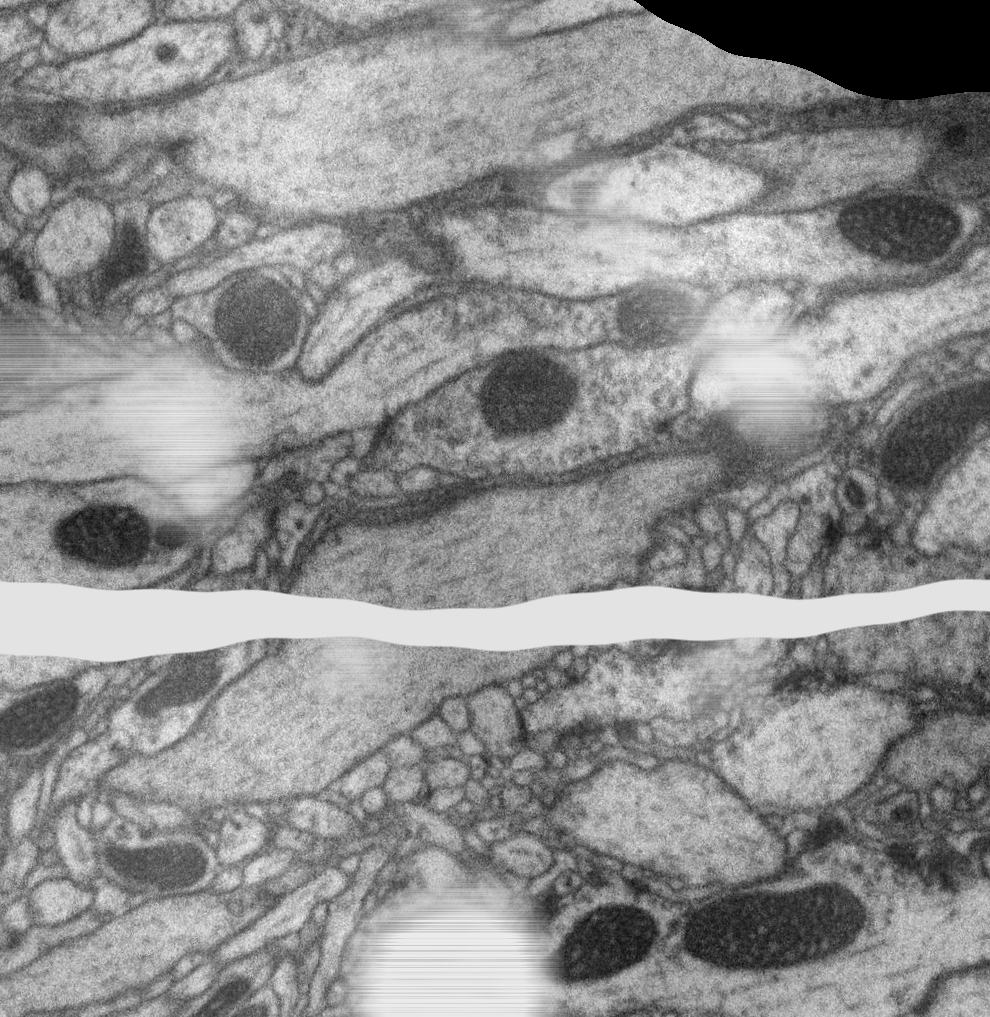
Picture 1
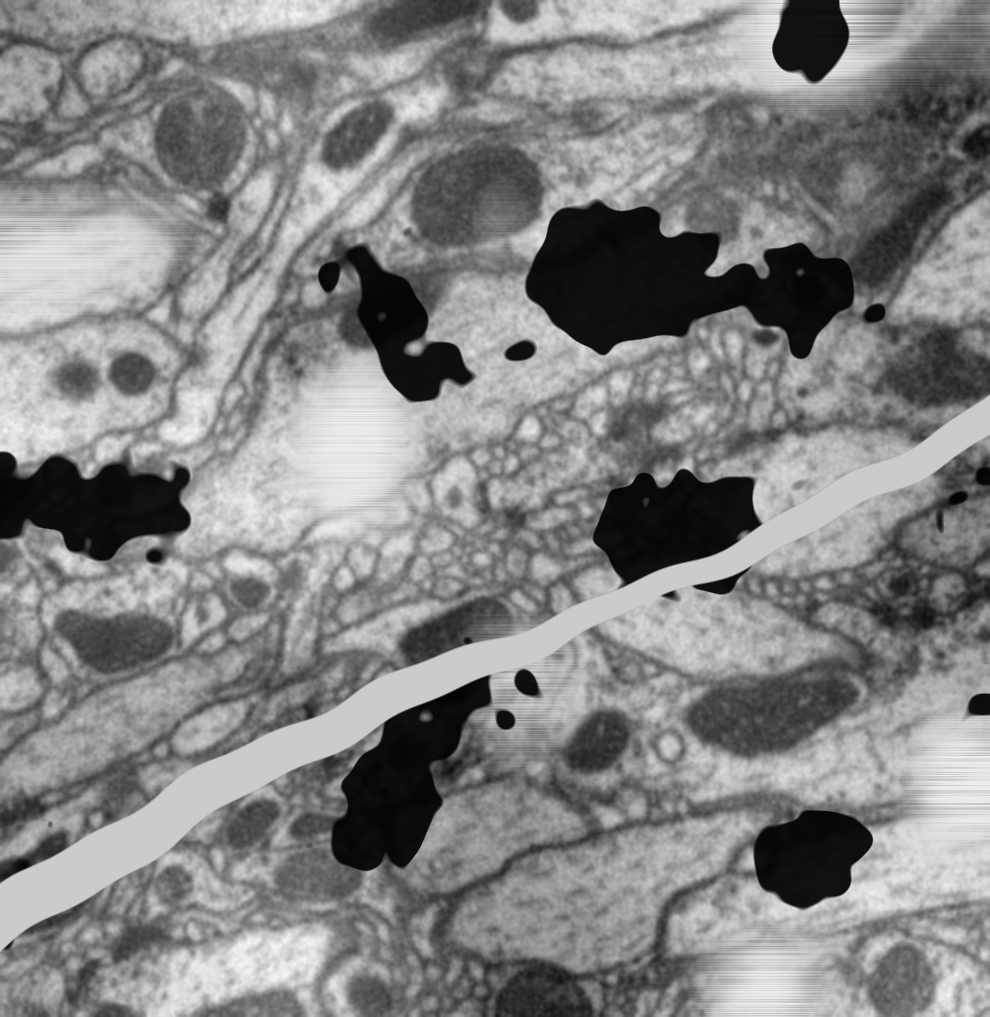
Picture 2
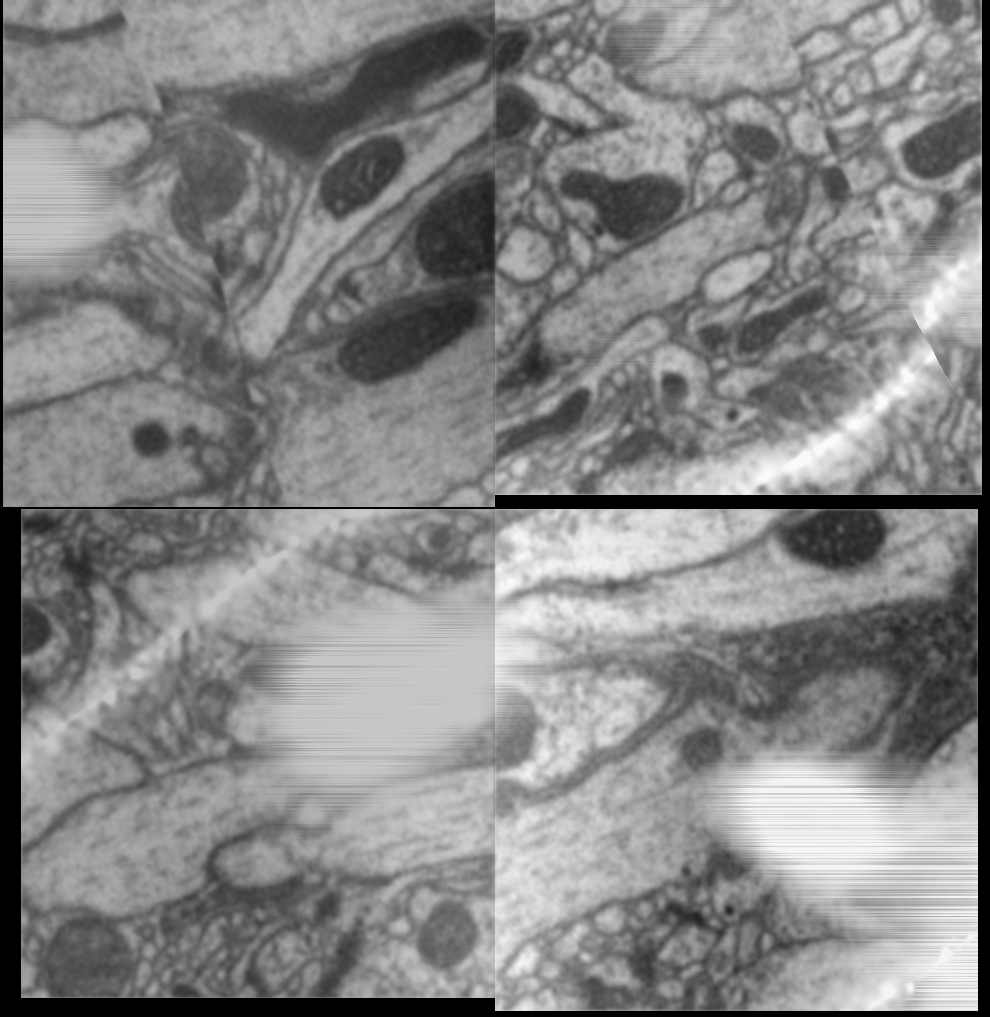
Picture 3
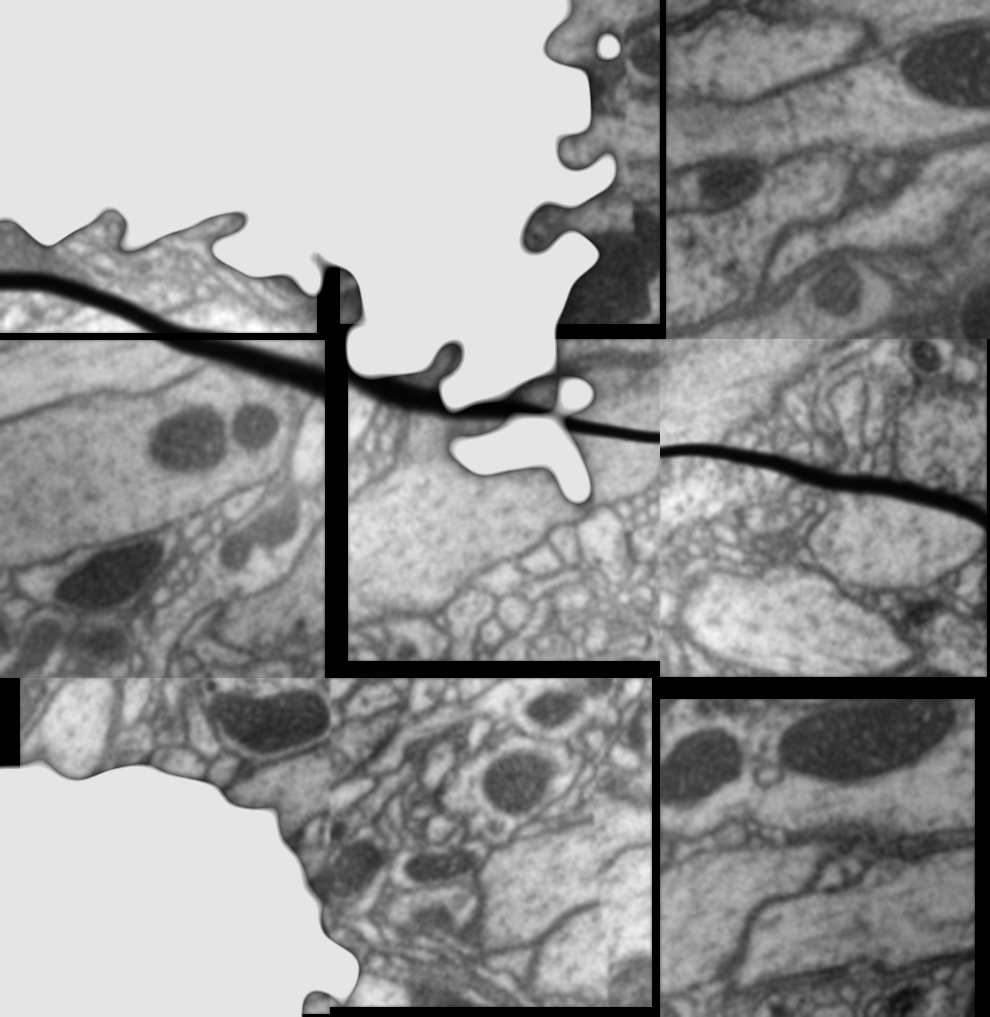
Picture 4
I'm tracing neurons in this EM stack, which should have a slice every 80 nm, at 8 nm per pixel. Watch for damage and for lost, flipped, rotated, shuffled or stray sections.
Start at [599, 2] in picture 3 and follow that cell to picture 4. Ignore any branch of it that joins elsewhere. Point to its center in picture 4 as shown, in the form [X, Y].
[233, 508]

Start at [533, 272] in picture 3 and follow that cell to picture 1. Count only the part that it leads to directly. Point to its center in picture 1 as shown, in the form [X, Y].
[55, 901]

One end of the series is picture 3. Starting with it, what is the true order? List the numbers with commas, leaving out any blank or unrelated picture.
3, 2, 4, 1

